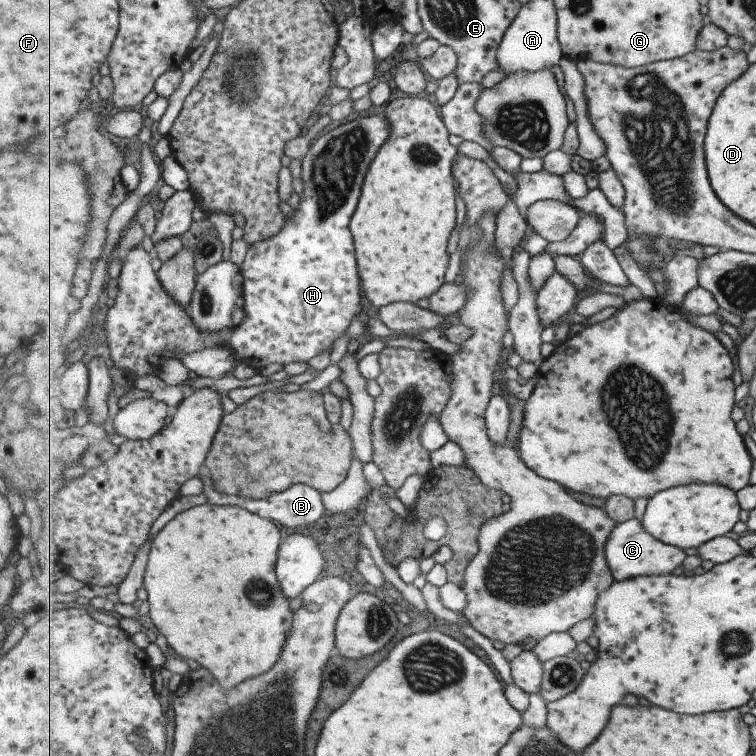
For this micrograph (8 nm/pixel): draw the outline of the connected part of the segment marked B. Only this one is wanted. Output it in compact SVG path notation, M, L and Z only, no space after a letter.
M203 465L202 472L199 474L201 480L203 480L203 496L206 499L206 503L212 505L235 505L247 509L249 512L255 512L259 516L266 517L269 520L275 520L285 528L286 531L301 531L305 528L313 528L323 516L325 512L328 512L326 503L323 500L322 492L313 488L308 484L293 484L293 486L287 488L281 493L275 493L275 496L270 496L265 499L255 499L251 497L243 496L227 496L223 492L219 492L213 484L213 480L210 477L209 470Z

